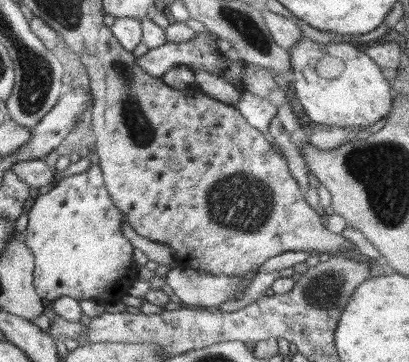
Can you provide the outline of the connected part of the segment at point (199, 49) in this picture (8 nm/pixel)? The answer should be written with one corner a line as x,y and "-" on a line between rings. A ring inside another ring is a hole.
199,33
190,41
182,43
166,42
160,47
149,49
142,57
135,57
136,63
147,74
155,78
161,78
169,69
175,65
185,65
192,69
205,69
214,75
218,75
222,79
232,83
241,83
243,81
243,65
238,60
230,60
225,58
218,52
216,46
217,39
212,33

